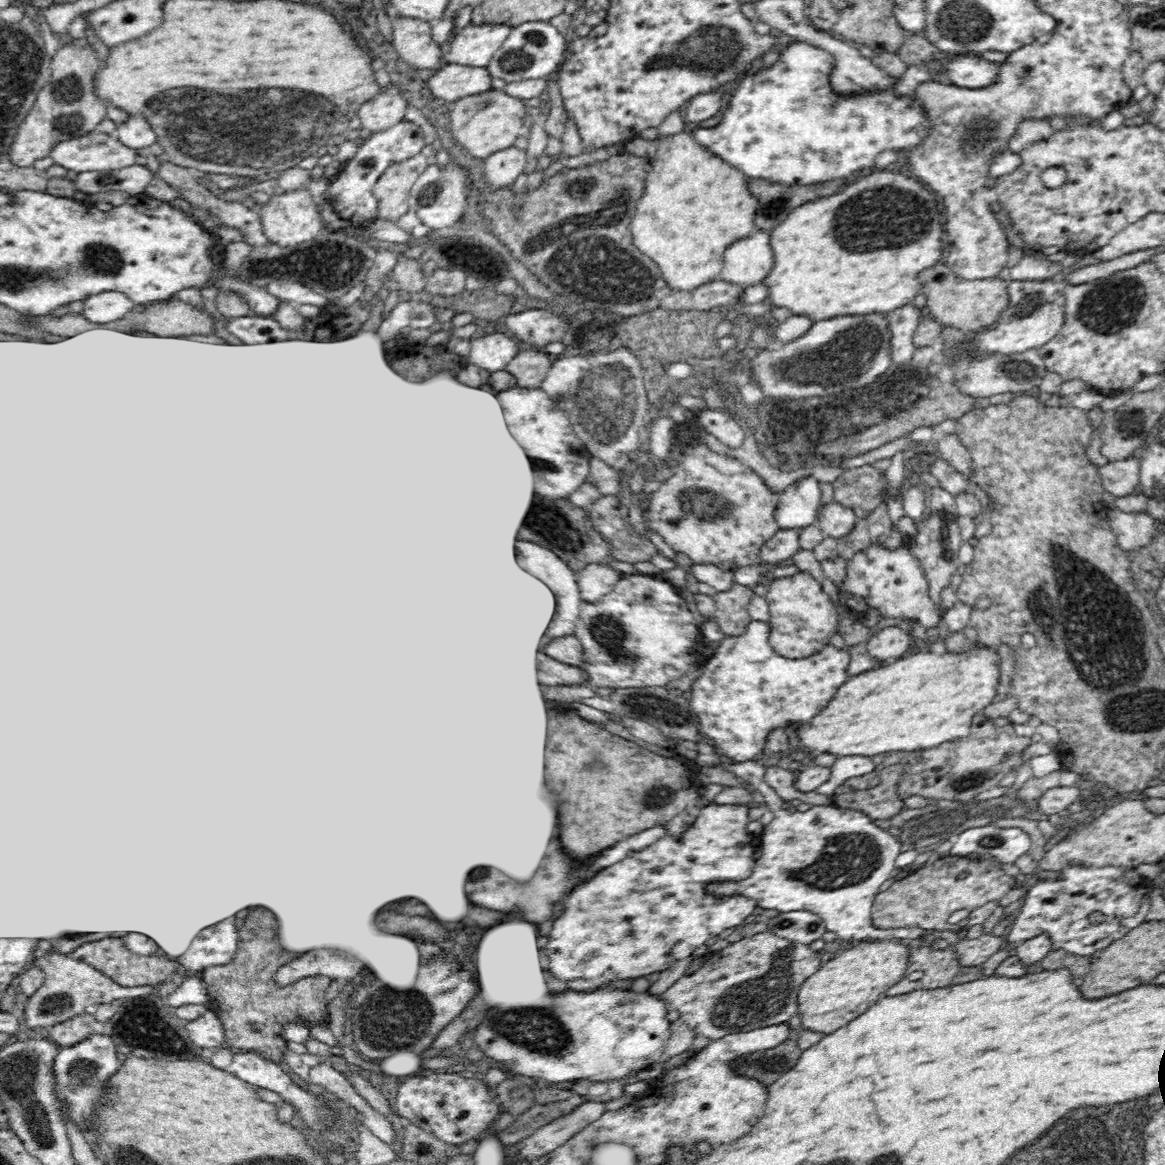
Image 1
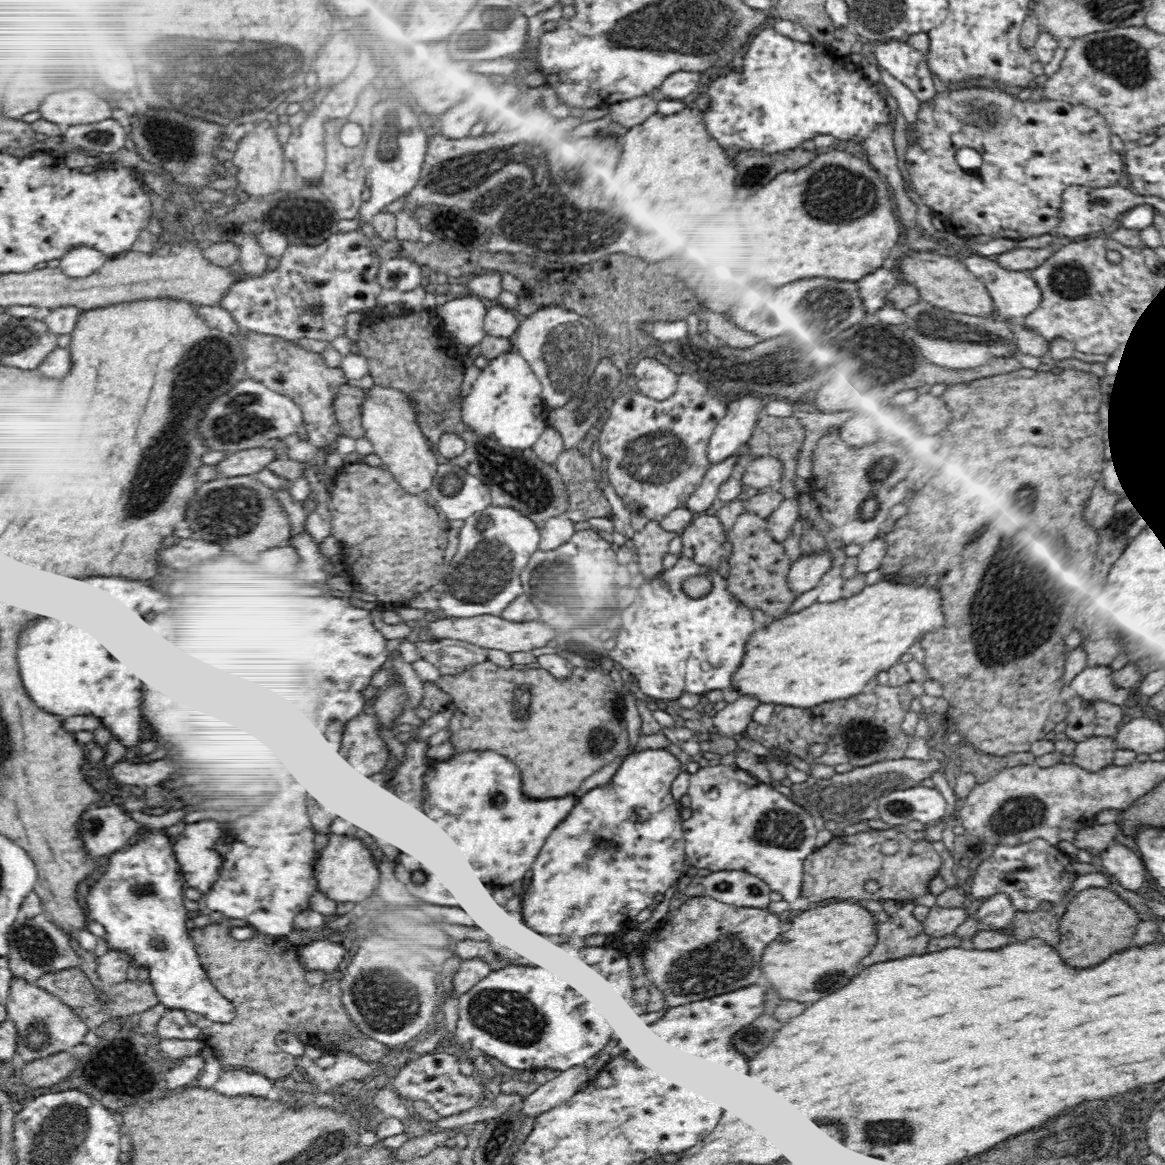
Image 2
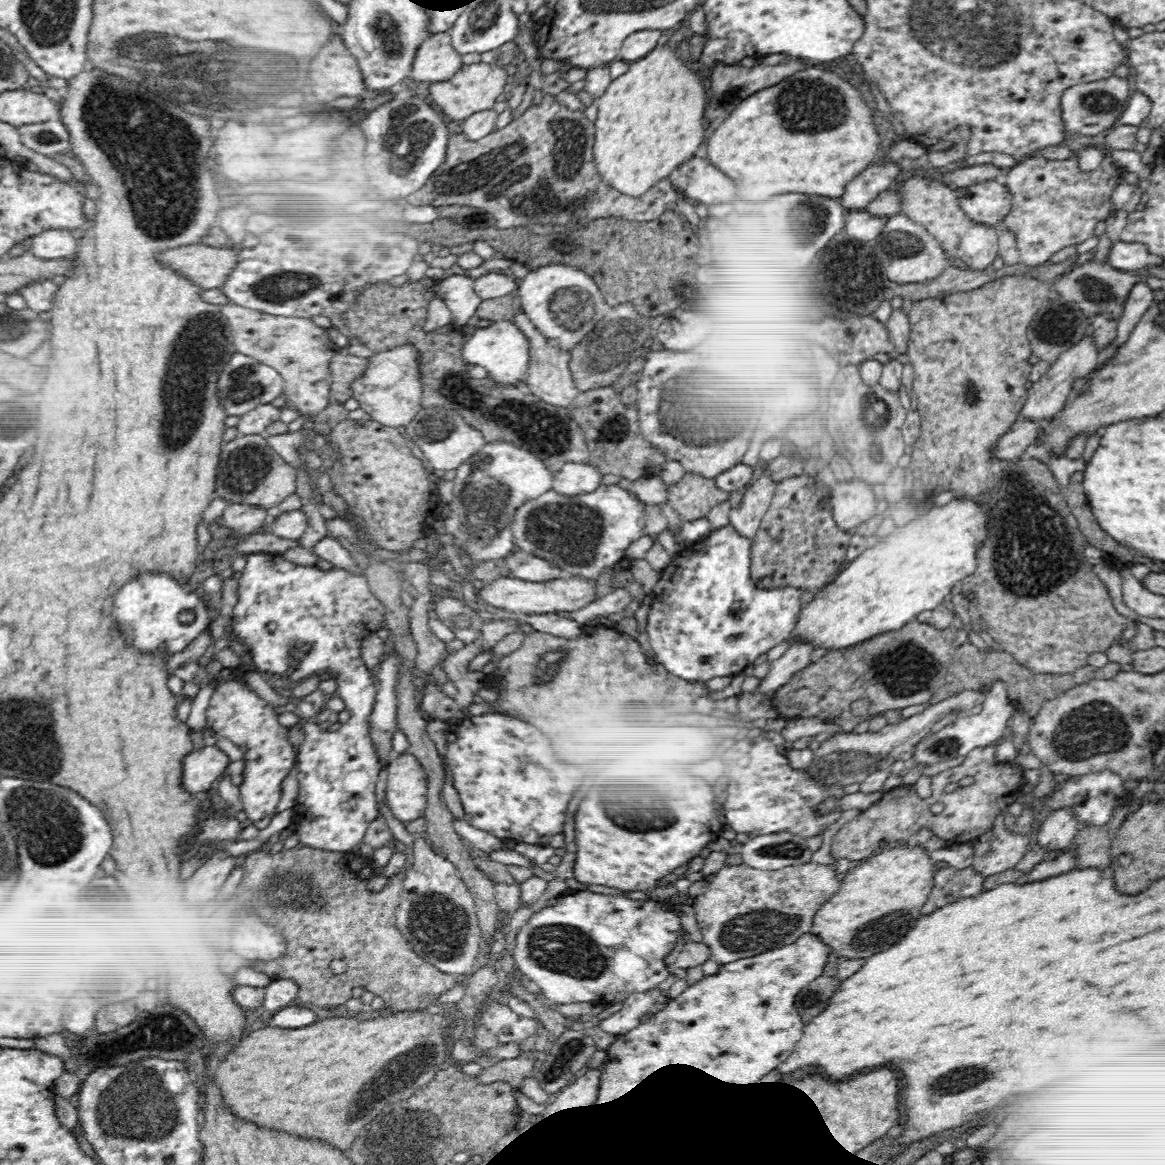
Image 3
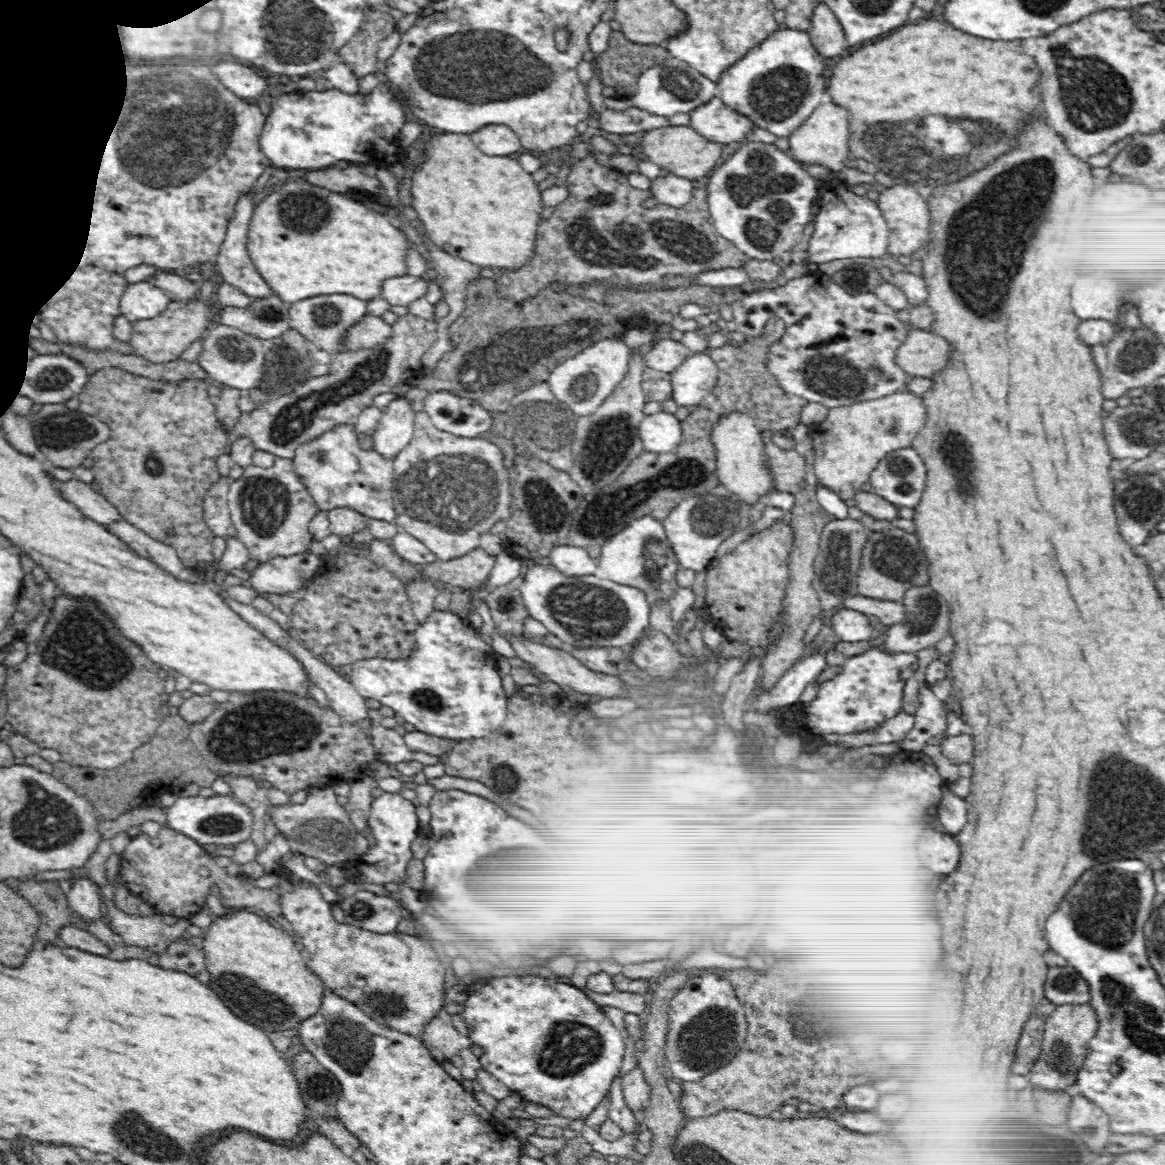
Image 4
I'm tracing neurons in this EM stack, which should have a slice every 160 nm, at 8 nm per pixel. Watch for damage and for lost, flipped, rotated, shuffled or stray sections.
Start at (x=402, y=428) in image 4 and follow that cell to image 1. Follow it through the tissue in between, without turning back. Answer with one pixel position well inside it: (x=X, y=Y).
(x=800, y=505)

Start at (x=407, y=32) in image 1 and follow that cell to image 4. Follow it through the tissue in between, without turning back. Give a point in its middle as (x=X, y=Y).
(x=825, y=33)

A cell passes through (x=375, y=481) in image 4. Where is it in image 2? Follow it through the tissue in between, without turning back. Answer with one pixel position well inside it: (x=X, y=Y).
(x=707, y=491)

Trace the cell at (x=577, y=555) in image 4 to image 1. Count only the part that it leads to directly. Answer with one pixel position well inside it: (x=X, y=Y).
(x=594, y=581)

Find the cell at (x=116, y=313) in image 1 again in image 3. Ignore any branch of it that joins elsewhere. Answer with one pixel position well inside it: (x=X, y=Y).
(x=53, y=244)

